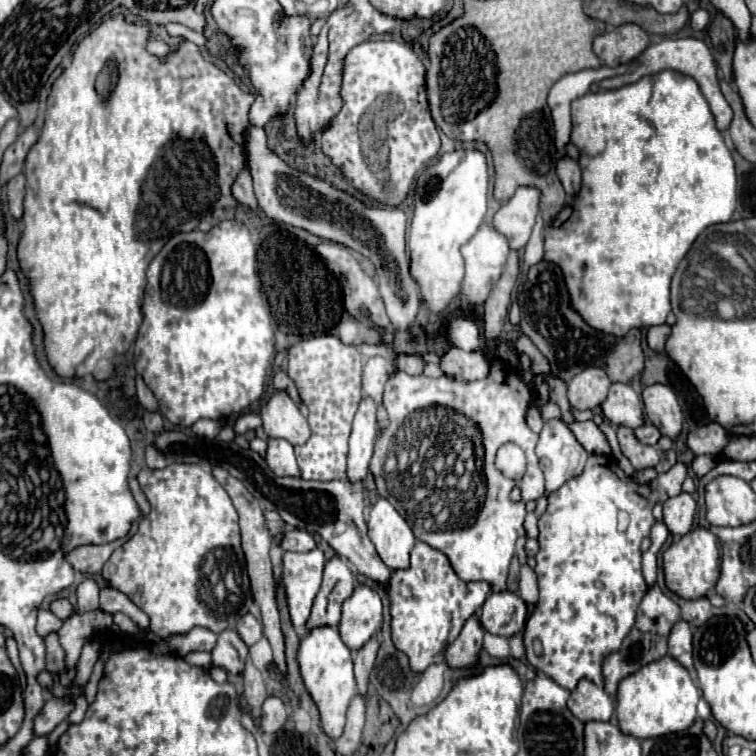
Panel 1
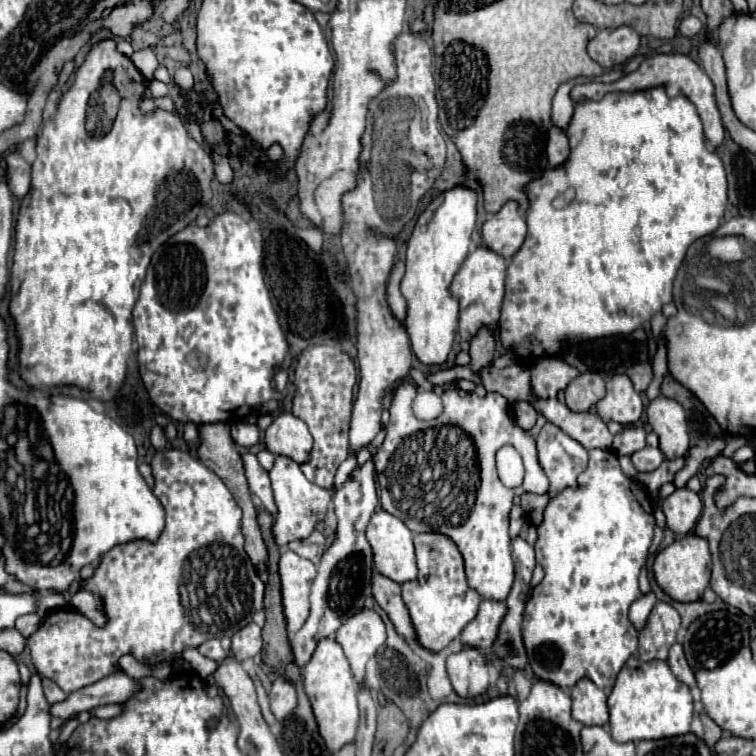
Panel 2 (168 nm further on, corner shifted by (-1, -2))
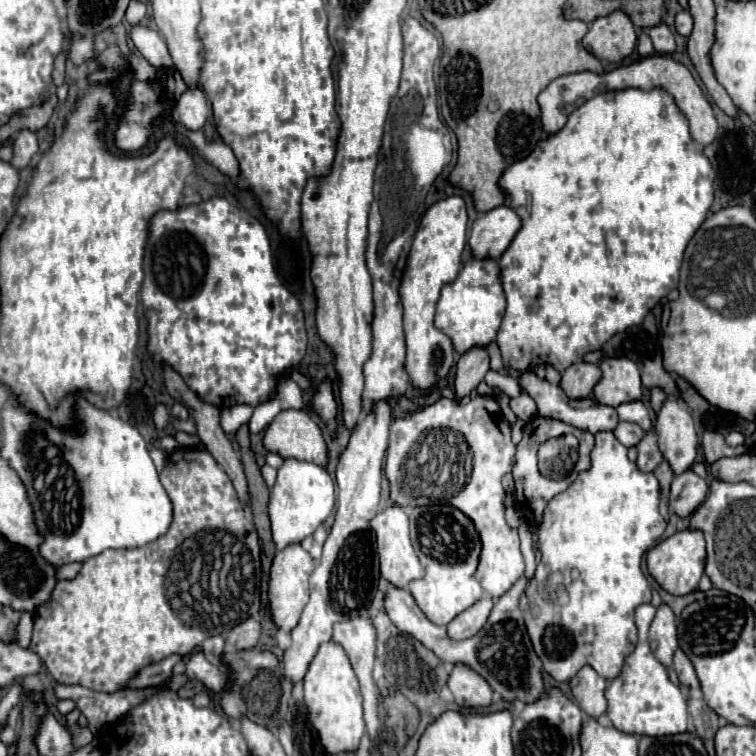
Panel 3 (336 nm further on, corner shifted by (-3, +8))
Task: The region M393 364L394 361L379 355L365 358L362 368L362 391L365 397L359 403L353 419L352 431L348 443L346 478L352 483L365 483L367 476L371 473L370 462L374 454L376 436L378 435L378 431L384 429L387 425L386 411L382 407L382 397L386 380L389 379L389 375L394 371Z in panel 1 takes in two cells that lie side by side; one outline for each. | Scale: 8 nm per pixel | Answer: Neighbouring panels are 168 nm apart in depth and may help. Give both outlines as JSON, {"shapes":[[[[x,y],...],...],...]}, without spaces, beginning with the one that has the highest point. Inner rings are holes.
{"shapes":[[[[374,355],[365,358],[362,368],[362,391],[366,397],[372,398],[378,407],[376,418],[378,418],[378,429],[384,429],[387,425],[386,411],[382,407],[386,380],[393,373],[394,361],[383,356]]],[[[363,397],[353,419],[349,437],[346,478],[352,483],[365,483],[371,473],[370,462],[378,435],[378,407],[372,398]]]]}

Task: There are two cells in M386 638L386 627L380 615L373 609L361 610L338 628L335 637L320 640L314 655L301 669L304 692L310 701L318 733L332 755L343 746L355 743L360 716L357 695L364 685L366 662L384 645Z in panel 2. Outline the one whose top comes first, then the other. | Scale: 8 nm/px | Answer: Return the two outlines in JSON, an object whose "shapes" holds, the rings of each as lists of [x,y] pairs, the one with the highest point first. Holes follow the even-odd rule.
{"shapes":[[[[364,609],[348,618],[335,633],[359,688],[364,685],[366,662],[386,642],[387,632],[383,620],[375,610]]],[[[335,637],[324,638],[318,642],[314,655],[301,669],[301,680],[316,719],[318,733],[329,752],[334,755],[343,746],[355,743],[360,716],[357,699],[360,688],[342,646],[338,645]]]]}

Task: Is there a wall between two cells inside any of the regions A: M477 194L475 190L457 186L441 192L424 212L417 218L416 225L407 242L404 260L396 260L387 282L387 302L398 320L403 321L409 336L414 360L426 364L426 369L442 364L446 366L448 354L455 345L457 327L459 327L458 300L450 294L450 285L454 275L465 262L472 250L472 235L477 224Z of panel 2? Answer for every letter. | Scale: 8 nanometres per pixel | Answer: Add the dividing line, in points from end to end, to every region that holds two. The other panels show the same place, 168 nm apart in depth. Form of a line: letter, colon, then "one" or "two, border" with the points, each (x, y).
A: two, border (404, 260), (404, 272), (399, 284), (400, 293), (406, 304), (403, 321)

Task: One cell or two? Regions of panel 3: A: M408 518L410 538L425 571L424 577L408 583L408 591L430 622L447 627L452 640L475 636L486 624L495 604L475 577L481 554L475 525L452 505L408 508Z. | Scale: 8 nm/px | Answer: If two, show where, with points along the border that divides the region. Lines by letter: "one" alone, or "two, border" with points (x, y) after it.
A: two, border (485, 596), (477, 599), (469, 607), (461, 611), (446, 626)

